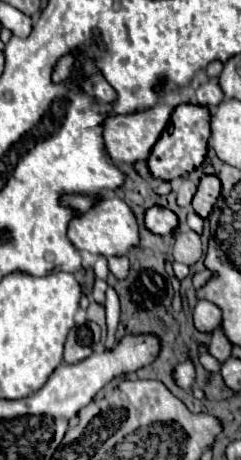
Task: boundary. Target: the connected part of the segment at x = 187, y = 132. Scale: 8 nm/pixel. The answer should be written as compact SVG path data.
M181 103L171 113L171 123L167 123L163 135L159 137L159 143L151 149L149 155L149 171L153 177L169 181L175 177L181 177L193 169L197 169L207 153L207 139L211 135L209 131L209 107L199 107L193 103Z

